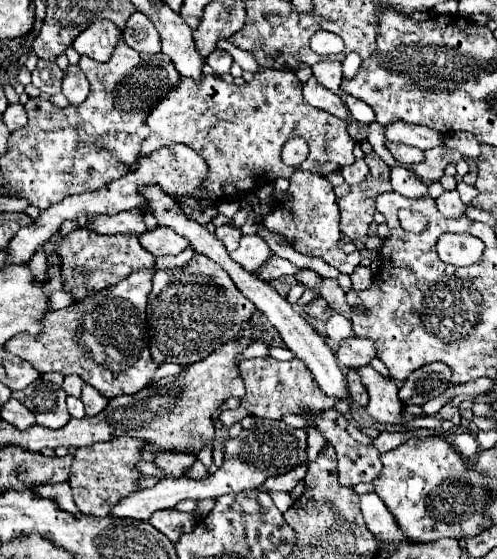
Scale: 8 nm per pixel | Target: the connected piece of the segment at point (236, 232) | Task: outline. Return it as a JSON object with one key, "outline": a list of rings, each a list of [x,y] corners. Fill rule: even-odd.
{"outline":[[[224,225],[224,227],[216,227],[214,233],[216,233],[216,237],[226,245],[228,251],[234,251],[234,249],[238,247],[240,237],[242,237],[242,231],[240,231],[240,229],[236,229],[236,227],[228,227],[228,225]]]}

